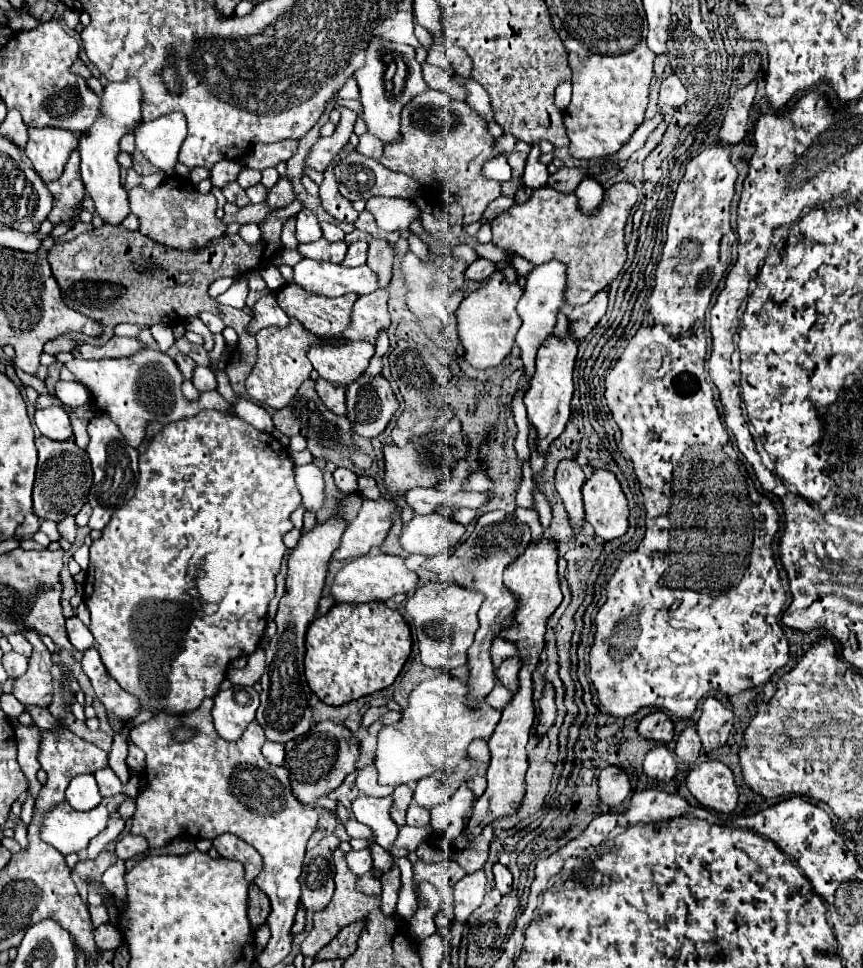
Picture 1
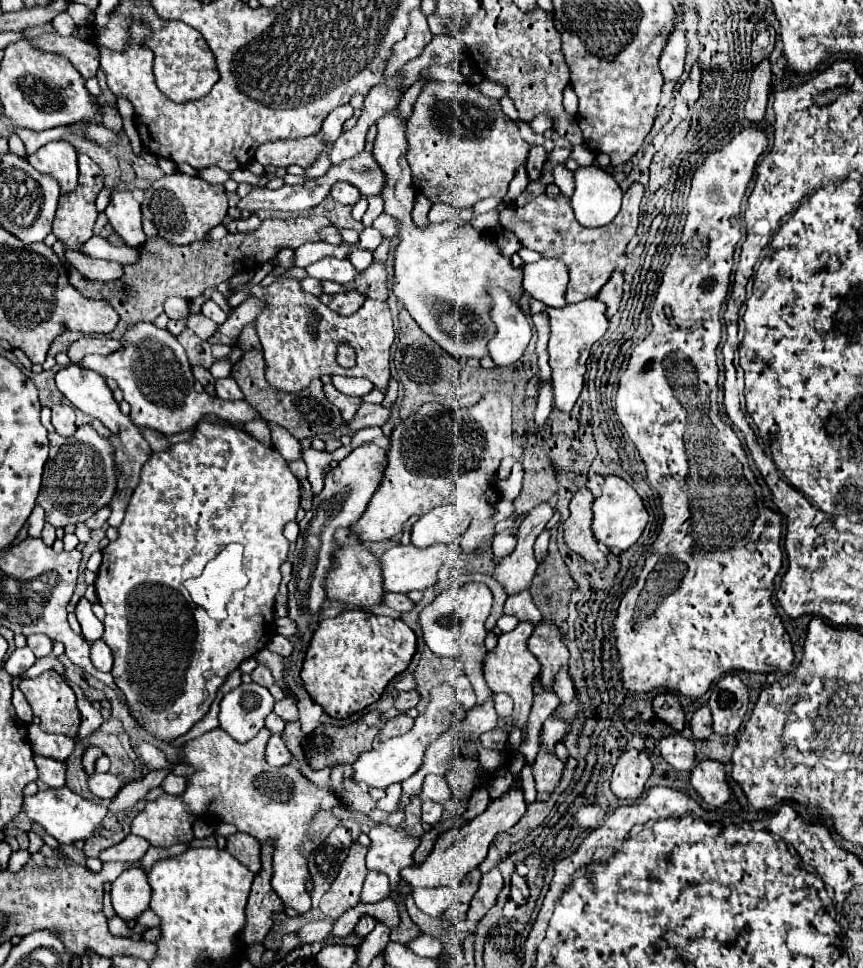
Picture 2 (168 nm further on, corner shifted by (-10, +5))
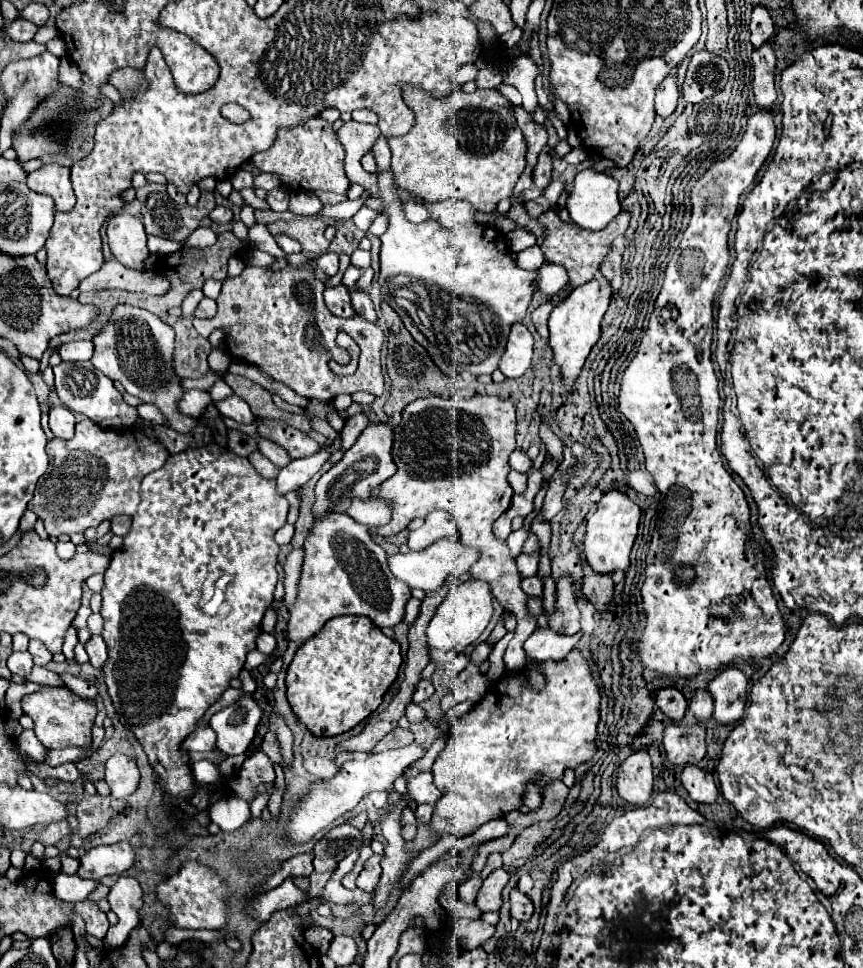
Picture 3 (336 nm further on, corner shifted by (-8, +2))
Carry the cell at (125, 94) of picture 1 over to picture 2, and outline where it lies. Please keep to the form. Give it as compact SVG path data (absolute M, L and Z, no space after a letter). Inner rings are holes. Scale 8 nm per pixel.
M114 188L110 196L110 204L104 210L114 232L122 236L122 240L128 246L138 246L144 242L144 232L142 232L142 212L140 204L132 196L130 190L120 190Z

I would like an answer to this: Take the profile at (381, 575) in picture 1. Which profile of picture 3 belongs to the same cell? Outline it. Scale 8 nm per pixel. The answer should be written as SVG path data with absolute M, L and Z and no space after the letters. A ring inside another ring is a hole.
M444 537L436 543L432 543L430 547L422 549L422 551L410 551L410 553L398 553L394 557L390 557L390 571L394 573L394 577L406 581L410 587L418 587L424 591L436 591L440 589L440 585L444 583L446 577L454 575L462 575L466 571L470 571L470 567L478 561L480 557L480 549L478 547L468 547L460 541L460 537Z

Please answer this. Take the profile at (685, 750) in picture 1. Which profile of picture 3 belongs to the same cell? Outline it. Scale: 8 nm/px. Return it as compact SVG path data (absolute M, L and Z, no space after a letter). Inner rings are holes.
M708 687L696 689L692 693L692 699L690 699L690 711L694 713L694 717L704 723L712 717L712 709L714 709L714 699L708 693Z

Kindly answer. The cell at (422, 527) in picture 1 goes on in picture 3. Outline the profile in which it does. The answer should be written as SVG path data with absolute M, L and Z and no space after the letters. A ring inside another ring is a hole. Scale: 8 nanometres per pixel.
M432 511L426 519L424 525L416 531L410 531L408 537L408 547L412 551L422 551L424 547L432 545L434 541L454 535L458 531L458 525L454 521L454 517L446 511Z

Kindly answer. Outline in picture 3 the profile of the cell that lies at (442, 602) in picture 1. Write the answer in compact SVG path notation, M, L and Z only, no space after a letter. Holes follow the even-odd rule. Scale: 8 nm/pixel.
M470 579L464 581L456 587L450 589L450 593L446 595L446 599L440 603L440 607L436 609L426 635L428 635L428 645L436 647L436 649L444 649L444 651L456 651L462 653L468 645L472 645L486 629L486 625L490 623L492 617L492 593L490 593L490 585L484 579Z

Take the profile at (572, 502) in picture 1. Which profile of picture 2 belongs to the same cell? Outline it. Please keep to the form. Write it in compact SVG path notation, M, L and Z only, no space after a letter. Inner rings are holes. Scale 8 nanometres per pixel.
M580 488L570 502L570 518L564 522L564 540L570 550L592 562L598 570L606 568L606 556L598 548L592 532L592 502L594 496L588 488Z

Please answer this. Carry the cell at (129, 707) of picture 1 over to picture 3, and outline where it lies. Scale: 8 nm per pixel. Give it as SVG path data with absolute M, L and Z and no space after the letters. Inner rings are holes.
M92 635L84 647L86 647L88 655L90 655L90 663L92 663L96 669L100 669L100 667L104 665L106 657L108 657L108 655L106 655L106 643L104 643L104 639L102 639L100 635Z

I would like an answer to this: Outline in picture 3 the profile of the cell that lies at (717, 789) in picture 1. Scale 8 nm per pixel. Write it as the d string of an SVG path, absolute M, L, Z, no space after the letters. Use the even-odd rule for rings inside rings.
M696 765L684 767L682 785L688 791L690 799L696 803L714 803L718 797L718 789L716 789L712 773L708 773Z

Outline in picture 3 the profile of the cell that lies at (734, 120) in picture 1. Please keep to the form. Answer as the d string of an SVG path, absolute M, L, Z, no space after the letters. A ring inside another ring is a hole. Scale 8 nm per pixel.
M764 43L760 49L752 51L754 63L754 95L758 107L770 107L776 99L776 55L770 43Z

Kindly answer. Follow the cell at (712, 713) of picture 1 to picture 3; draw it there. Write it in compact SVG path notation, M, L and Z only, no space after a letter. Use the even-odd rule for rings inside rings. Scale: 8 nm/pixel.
M734 667L720 671L708 683L714 697L714 719L718 723L734 723L742 717L746 707L746 685L744 673Z

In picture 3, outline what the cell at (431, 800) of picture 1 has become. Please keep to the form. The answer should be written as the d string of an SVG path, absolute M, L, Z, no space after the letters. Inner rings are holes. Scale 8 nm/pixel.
M420 773L408 781L408 795L416 803L430 803L434 805L440 799L436 785L432 783L432 773Z

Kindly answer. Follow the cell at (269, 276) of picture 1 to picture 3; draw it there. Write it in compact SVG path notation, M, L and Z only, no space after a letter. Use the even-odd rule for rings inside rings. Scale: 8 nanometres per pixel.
M354 289L354 291L350 293L350 297L352 297L352 307L356 309L356 315L358 315L358 317L364 315L366 321L376 321L376 311L374 311L372 299L370 299L370 295L368 295L366 291Z

